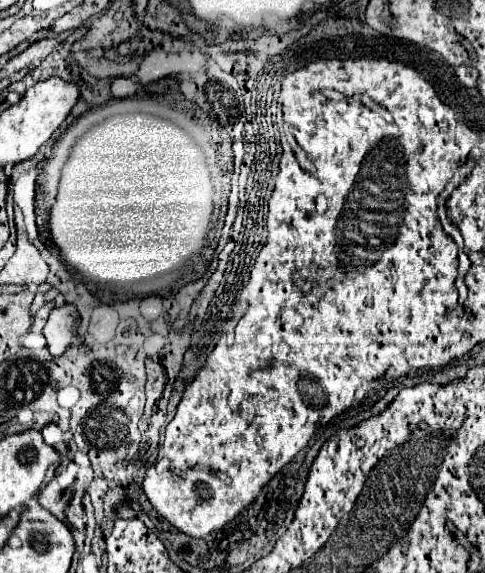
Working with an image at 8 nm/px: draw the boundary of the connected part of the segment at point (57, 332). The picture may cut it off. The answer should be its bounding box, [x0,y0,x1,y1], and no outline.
[43,304,79,356]

